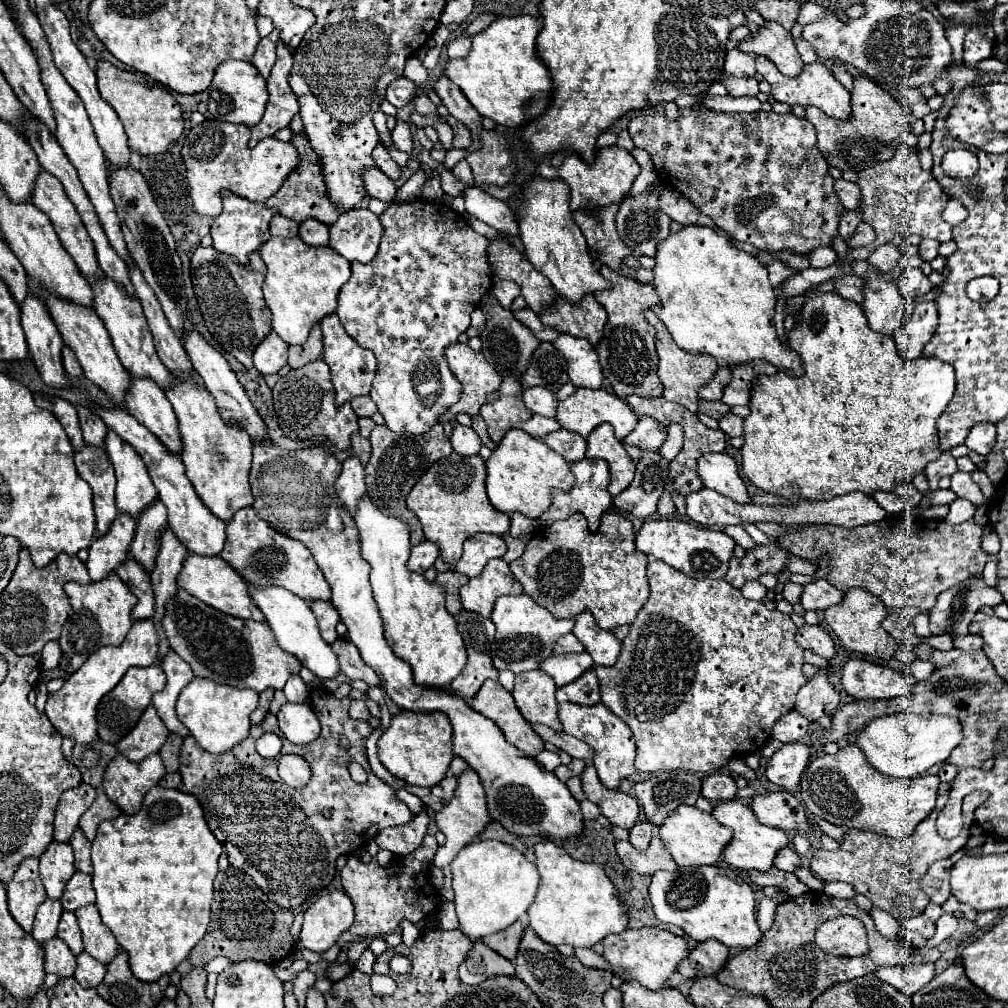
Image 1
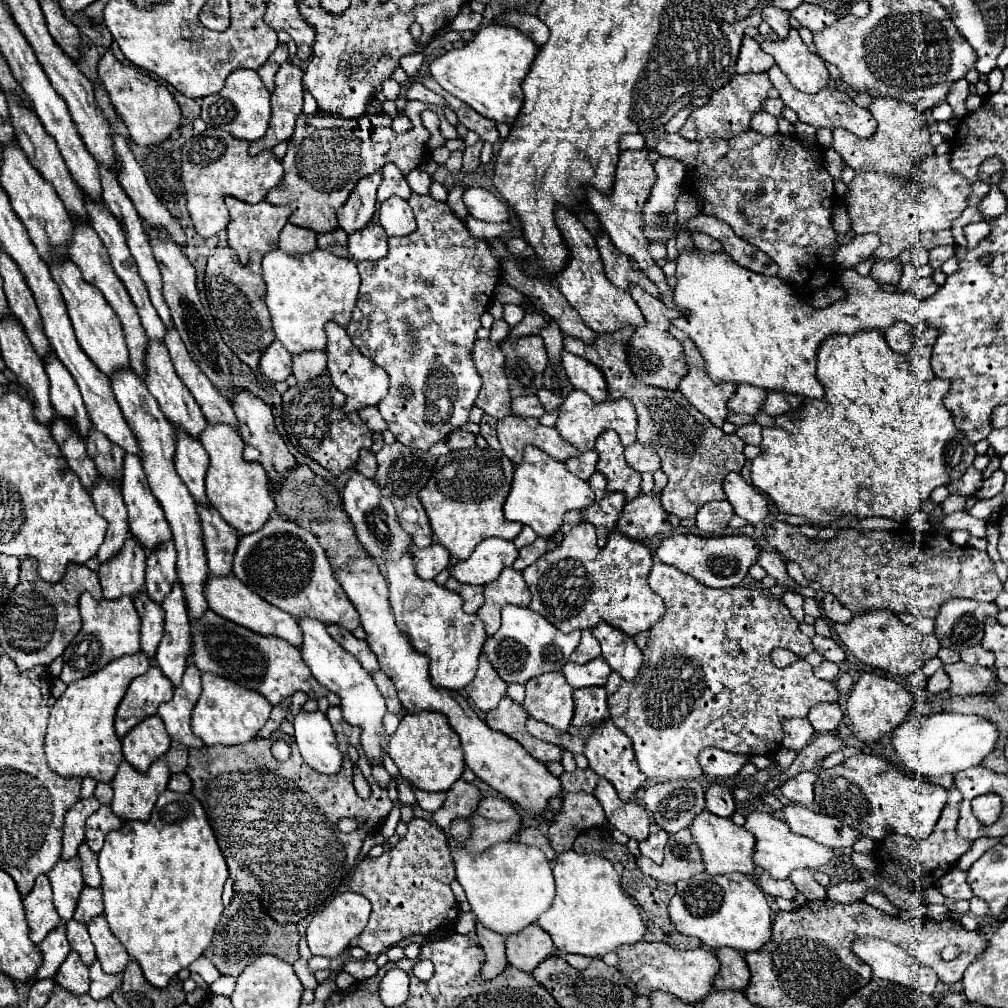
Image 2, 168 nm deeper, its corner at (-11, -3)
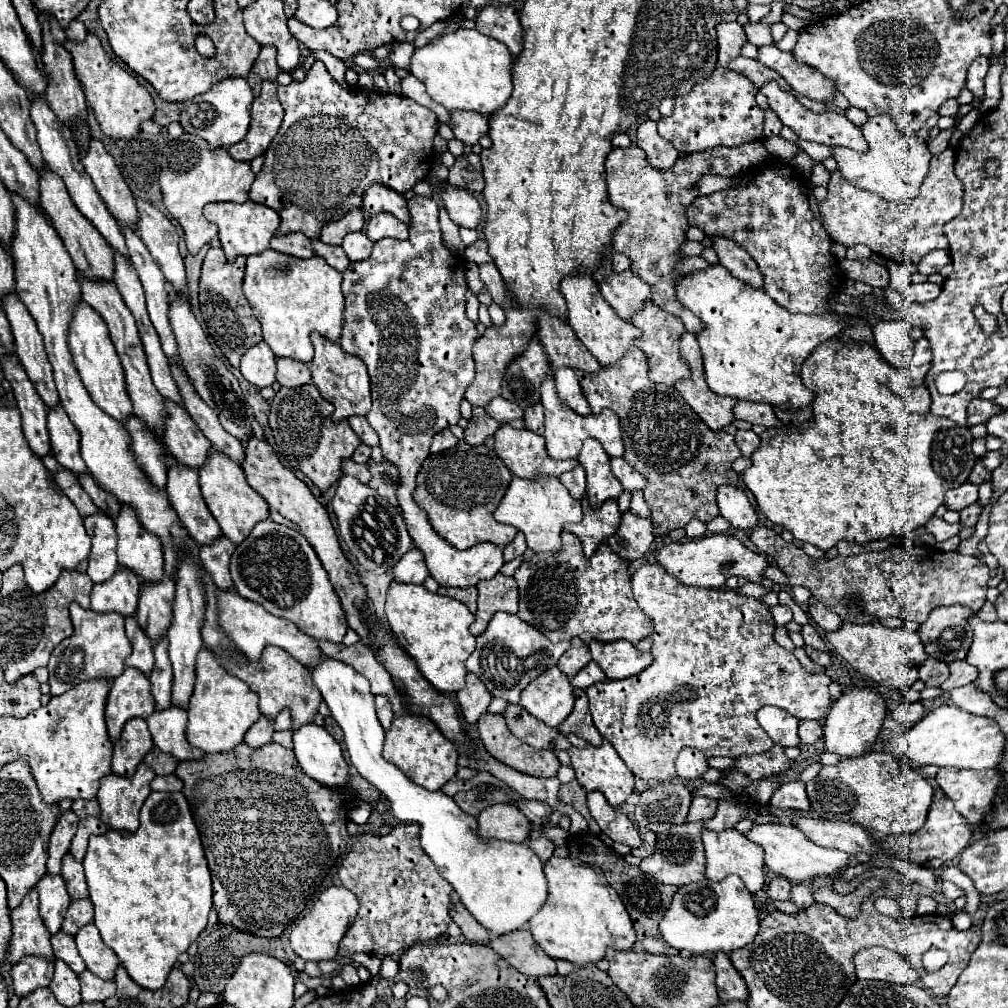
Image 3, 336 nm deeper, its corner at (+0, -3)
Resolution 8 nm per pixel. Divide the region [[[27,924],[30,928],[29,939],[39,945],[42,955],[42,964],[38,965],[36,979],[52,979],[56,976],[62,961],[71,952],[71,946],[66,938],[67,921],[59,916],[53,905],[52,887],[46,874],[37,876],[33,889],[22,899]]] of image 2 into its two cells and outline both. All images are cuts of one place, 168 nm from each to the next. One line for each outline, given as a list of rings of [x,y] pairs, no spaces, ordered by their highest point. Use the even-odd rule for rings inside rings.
[[[46,874],[37,876],[33,889],[22,899],[22,903],[30,928],[29,939],[40,944],[62,920],[53,905],[52,887]]]
[[[61,920],[60,925],[50,930],[47,937],[40,942],[42,964],[38,965],[36,979],[52,979],[56,976],[62,961],[71,952],[71,946],[66,938],[67,921]]]

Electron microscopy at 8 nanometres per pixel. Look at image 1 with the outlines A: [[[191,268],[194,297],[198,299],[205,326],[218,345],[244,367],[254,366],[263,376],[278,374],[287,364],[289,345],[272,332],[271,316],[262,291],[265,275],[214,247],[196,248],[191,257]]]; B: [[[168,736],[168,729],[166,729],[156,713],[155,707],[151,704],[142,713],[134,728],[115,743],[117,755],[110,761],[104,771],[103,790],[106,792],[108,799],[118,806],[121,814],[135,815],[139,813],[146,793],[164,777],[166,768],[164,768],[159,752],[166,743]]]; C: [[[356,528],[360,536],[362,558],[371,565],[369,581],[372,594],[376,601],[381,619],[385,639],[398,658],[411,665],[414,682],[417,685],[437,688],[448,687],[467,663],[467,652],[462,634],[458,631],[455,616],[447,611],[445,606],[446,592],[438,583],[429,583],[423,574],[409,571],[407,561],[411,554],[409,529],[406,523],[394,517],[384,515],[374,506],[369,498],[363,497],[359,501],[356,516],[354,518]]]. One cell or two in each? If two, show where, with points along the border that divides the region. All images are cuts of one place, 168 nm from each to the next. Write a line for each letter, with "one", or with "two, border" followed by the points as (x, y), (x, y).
A: two, border (271, 332), (254, 349), (252, 355), (253, 365)
B: two, border (117, 753), (120, 752), (132, 762), (139, 761), (149, 754), (158, 753)
C: one

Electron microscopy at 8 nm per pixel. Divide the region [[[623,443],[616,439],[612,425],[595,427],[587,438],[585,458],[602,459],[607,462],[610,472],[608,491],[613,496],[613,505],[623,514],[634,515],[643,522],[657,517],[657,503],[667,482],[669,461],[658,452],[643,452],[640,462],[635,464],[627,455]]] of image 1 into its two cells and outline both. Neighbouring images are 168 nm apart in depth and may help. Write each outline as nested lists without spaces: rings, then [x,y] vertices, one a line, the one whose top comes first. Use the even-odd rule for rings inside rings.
[[[601,424],[595,427],[587,438],[587,449],[585,458],[588,459],[602,459],[607,462],[608,470],[610,472],[610,484],[608,484],[608,491],[610,495],[619,495],[627,489],[634,480],[637,464],[635,464],[631,457],[627,455],[623,443],[616,439],[612,425]]]
[[[643,452],[640,462],[637,463],[635,477],[627,489],[619,495],[613,496],[613,505],[623,514],[634,515],[643,522],[657,517],[657,503],[662,496],[664,485],[667,482],[667,469],[669,461],[658,452]]]

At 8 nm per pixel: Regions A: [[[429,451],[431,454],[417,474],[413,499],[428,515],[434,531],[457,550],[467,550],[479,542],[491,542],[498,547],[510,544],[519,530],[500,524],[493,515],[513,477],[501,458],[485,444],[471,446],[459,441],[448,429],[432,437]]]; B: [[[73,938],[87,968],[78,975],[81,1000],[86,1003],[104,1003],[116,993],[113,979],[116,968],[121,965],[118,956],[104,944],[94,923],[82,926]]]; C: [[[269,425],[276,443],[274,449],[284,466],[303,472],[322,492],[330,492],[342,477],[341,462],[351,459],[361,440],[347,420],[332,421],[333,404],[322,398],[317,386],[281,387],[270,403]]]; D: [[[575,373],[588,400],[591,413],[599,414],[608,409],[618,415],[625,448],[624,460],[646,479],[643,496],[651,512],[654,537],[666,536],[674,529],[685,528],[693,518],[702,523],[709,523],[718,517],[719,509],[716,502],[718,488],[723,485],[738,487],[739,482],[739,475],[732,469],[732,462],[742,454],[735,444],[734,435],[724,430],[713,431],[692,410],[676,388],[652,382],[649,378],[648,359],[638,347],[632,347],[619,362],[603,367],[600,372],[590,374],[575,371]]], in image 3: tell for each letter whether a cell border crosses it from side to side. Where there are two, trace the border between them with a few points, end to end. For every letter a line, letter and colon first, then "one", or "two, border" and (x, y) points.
A: two, border (459, 441), (448, 449), (431, 453)
B: two, border (87, 970), (97, 974), (102, 979), (112, 980)
C: one
D: one

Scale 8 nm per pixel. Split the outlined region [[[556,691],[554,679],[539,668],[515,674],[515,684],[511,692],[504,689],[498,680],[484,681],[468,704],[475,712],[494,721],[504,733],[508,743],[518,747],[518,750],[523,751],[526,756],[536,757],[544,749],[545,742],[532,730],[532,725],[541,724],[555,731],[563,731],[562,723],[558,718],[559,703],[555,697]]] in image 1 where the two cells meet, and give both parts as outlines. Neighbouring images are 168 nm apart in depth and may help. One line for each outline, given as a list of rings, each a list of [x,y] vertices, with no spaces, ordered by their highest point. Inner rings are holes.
[[[539,668],[515,674],[511,695],[527,723],[546,725],[555,731],[563,731],[558,718],[556,691],[554,679]]]
[[[498,680],[484,681],[472,700],[468,701],[475,712],[488,717],[504,733],[508,743],[518,747],[528,757],[536,757],[544,749],[544,741],[532,730],[520,714],[511,692],[504,689]]]

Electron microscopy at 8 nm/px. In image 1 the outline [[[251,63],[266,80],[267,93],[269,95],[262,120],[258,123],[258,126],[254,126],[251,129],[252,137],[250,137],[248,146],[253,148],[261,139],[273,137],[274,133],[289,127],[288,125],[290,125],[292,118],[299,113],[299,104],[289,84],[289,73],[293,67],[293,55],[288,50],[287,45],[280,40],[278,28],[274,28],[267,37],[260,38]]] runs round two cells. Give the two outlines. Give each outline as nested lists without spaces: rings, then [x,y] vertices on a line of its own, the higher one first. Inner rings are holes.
[[[274,28],[267,37],[260,38],[256,52],[252,57],[252,65],[265,80],[270,76],[272,66],[276,62],[276,46],[279,40],[280,32],[278,28]]]
[[[284,42],[276,46],[276,62],[267,77],[268,103],[262,120],[251,130],[248,146],[255,147],[261,139],[273,137],[274,133],[289,127],[292,118],[299,113],[299,104],[290,88],[289,73],[293,67],[293,55]]]

